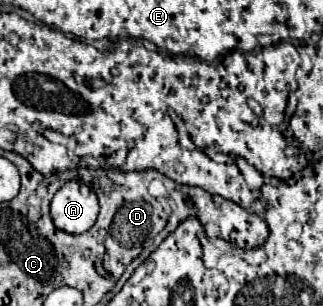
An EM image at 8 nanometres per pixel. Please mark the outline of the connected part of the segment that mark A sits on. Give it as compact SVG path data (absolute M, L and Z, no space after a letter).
M68 181L58 189L50 203L52 221L60 231L84 233L98 217L98 199L92 189L84 191L82 181Z

